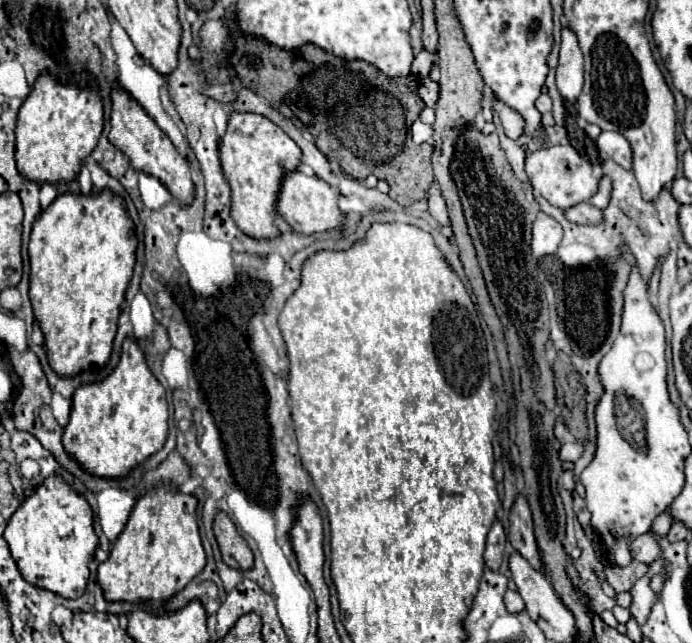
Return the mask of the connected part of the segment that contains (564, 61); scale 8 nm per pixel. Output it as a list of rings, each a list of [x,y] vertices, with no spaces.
[[[563,28],[561,32],[557,88],[561,96],[569,102],[575,102],[583,88],[583,52],[577,44],[575,34],[569,28]]]

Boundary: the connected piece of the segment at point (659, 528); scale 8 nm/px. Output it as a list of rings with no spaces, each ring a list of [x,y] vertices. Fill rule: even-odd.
[[[663,512],[663,514],[655,520],[655,524],[653,524],[653,532],[655,532],[659,538],[663,538],[663,536],[667,536],[671,524],[673,524],[673,516],[669,516],[669,512]]]

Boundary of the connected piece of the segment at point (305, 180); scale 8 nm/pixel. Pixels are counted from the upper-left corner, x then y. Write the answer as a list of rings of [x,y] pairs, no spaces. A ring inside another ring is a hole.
[[[299,170],[285,174],[281,190],[279,190],[277,212],[283,216],[287,224],[291,224],[295,232],[307,234],[307,236],[317,234],[317,232],[341,232],[347,218],[347,214],[339,210],[337,190],[333,190],[321,178],[309,178]]]

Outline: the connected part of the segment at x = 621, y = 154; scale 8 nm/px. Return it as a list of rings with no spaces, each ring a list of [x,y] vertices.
[[[601,132],[597,138],[597,148],[603,156],[613,158],[623,168],[631,168],[631,146],[619,132]]]

